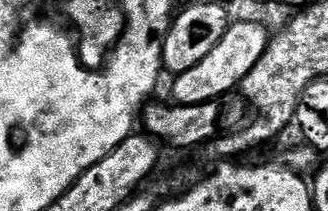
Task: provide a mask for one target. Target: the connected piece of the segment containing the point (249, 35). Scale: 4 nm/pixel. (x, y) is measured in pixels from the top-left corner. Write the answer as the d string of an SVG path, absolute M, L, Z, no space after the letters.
M240 20L229 23L226 34L222 34L222 42L198 62L191 70L179 73L172 84L171 99L178 104L210 104L219 101L219 96L227 92L235 93L240 83L254 70L254 66L264 57L264 51L268 49L270 32L267 32L260 24L252 20Z

